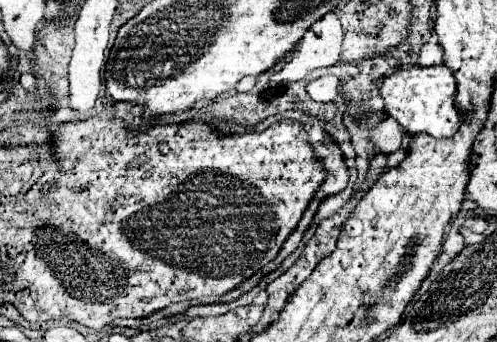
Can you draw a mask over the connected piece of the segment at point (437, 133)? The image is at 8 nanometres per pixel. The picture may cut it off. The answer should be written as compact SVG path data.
M402 66L392 76L386 76L380 94L384 98L384 110L388 116L400 122L408 134L426 132L434 138L450 138L460 128L460 116L456 108L456 78L450 68L442 66Z

